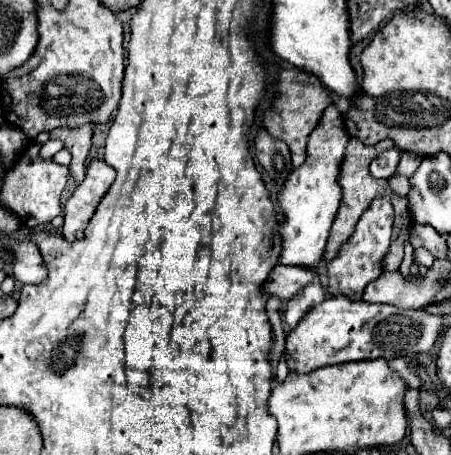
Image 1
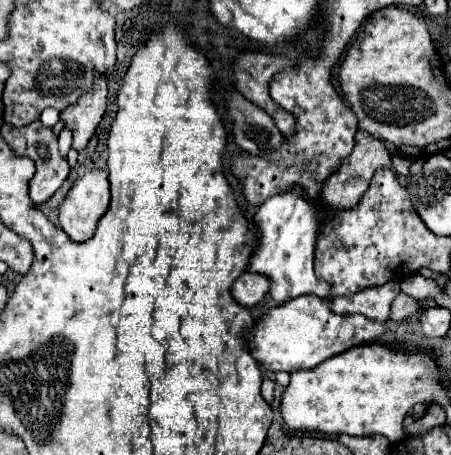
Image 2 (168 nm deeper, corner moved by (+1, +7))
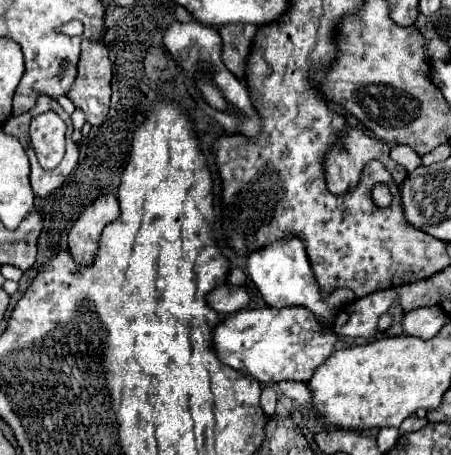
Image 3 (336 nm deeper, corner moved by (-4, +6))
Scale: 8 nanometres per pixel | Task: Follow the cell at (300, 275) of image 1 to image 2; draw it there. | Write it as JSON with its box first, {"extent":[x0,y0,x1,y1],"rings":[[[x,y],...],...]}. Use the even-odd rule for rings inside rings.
{"extent":[233,272,271,308],"rings":[[[245,272],[243,276],[239,276],[239,280],[235,280],[233,296],[235,300],[239,300],[239,304],[251,308],[269,294],[269,288],[271,280],[267,276],[257,272]]]}

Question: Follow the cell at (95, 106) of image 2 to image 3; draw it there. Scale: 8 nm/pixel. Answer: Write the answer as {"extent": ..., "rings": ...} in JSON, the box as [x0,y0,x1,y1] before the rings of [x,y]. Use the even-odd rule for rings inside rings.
{"extent":[68,41,112,125],"rings":[[[82,41],[78,75],[68,91],[68,99],[86,113],[90,125],[100,125],[110,107],[112,65],[102,41]]]}

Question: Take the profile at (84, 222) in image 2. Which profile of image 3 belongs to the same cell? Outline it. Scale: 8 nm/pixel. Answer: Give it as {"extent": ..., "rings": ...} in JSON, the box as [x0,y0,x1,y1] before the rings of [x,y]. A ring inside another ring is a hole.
{"extent":[68,195,120,267],"rings":[[[114,195],[100,197],[100,201],[94,201],[94,205],[90,205],[80,215],[76,225],[68,233],[68,251],[78,265],[86,267],[94,263],[94,257],[98,253],[98,241],[104,227],[116,221],[118,217],[120,207]]]}

